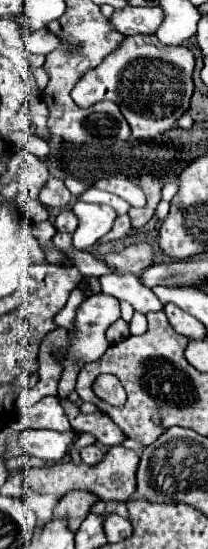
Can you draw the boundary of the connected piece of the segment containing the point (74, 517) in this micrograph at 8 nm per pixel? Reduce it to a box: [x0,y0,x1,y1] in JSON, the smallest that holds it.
[45,491,97,533]

